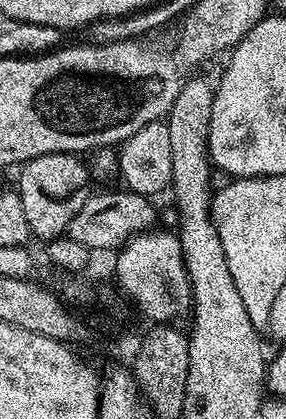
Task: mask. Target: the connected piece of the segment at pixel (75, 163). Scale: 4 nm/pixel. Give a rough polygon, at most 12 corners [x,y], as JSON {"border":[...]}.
{"border":[[76,154],[21,163],[16,189],[35,239],[69,231],[91,197]]}

